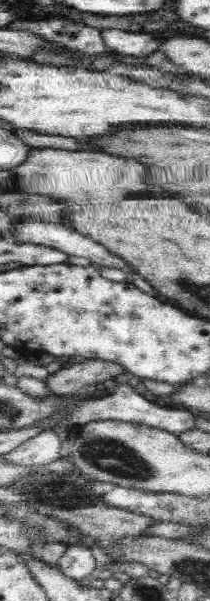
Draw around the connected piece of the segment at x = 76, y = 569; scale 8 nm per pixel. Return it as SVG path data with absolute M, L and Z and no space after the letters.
M77 545L65 546L65 553L57 565L68 579L85 583L87 575L97 568L91 549Z

